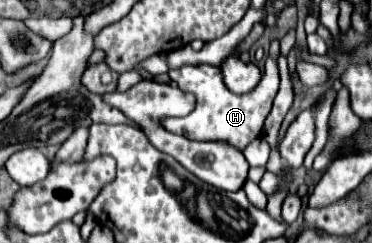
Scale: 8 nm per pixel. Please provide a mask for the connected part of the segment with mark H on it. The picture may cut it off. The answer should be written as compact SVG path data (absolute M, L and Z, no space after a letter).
M272 55L266 57L264 75L256 89L252 89L246 95L236 95L226 89L222 81L220 67L212 65L182 65L180 69L172 69L170 79L178 83L178 87L186 93L192 93L196 97L196 107L186 117L164 117L162 127L170 133L184 135L188 139L202 139L202 141L226 141L228 145L236 147L238 151L244 151L254 137L260 137L264 131L264 121L272 109L272 101L280 87L280 73L278 63Z

